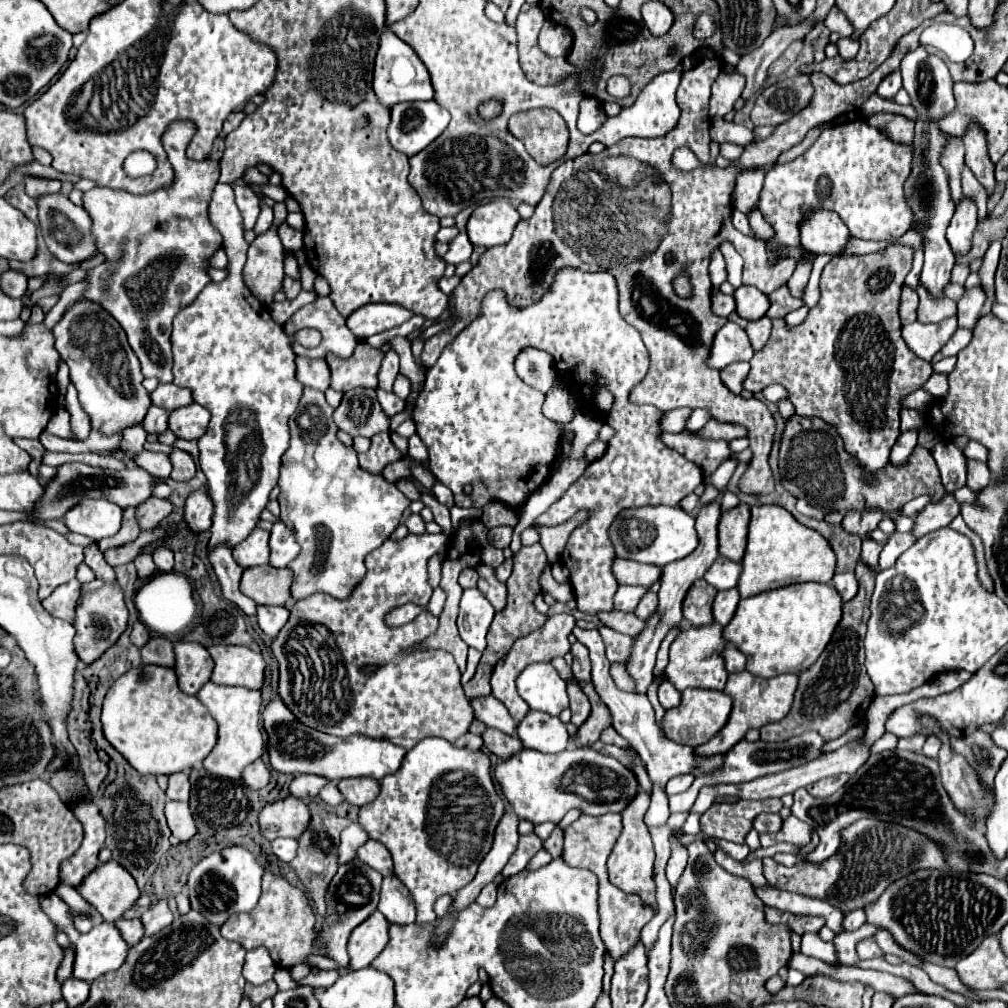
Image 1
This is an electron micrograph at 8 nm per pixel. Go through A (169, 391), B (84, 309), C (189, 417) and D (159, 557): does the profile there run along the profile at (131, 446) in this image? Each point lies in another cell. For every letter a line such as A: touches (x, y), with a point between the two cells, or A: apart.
A: apart
B: touches (130, 425)
C: apart
D: apart

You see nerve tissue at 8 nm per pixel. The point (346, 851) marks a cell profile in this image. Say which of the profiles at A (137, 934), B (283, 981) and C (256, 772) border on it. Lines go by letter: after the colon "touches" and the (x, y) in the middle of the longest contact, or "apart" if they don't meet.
A: apart
B: apart
C: apart

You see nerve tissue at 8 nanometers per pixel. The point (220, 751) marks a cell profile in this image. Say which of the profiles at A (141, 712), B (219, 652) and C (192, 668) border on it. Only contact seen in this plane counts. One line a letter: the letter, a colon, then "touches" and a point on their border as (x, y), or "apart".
A: touches (214, 720)
B: touches (234, 685)
C: touches (202, 686)

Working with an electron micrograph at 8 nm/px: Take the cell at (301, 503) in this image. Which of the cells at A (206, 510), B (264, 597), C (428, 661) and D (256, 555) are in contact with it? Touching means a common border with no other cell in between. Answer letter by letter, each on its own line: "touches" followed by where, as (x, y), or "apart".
A: apart
B: touches (292, 582)
C: touches (354, 585)
D: apart

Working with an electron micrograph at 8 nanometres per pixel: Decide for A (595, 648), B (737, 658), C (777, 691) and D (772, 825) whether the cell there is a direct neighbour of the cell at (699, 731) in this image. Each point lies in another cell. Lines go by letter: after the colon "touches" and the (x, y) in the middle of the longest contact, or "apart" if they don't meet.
A: touches (676, 741)
B: apart
C: touches (726, 721)
D: apart

